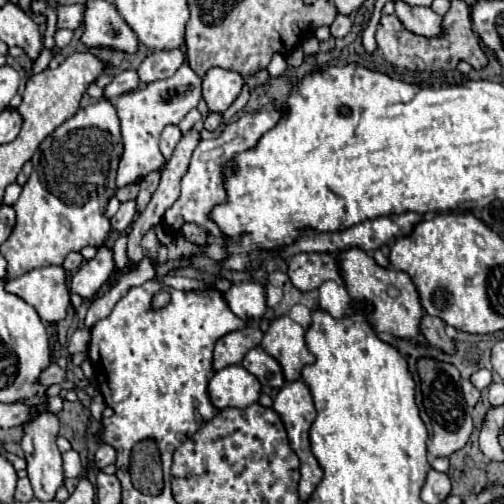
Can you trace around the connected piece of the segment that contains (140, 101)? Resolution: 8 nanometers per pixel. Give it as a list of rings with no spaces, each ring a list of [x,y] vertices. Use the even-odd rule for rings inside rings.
[[[183,64],[171,78],[151,82],[127,94],[121,94],[115,106],[121,120],[121,134],[125,144],[123,158],[117,170],[117,186],[131,184],[137,178],[143,178],[149,172],[165,166],[165,158],[159,152],[161,132],[167,124],[179,124],[185,114],[197,106],[197,102],[201,100],[201,78],[187,64]]]

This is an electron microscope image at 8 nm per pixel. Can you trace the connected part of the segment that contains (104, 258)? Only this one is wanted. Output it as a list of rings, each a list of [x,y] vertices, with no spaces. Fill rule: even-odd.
[[[99,246],[97,256],[85,262],[71,278],[71,292],[79,294],[81,298],[93,298],[101,284],[109,280],[113,268],[113,250],[109,246]]]

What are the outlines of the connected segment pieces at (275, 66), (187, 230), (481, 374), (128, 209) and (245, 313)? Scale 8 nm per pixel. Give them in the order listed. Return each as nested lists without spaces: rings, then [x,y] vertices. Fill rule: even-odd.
[[[275,52],[275,54],[271,56],[271,62],[269,62],[269,66],[267,66],[269,74],[271,74],[271,76],[281,76],[281,74],[285,72],[285,68],[287,68],[285,54],[281,54],[281,52]]]
[[[193,222],[183,224],[181,230],[179,230],[179,234],[181,234],[185,240],[189,240],[189,242],[195,242],[195,244],[207,244],[207,232],[205,232],[201,226],[193,224]]]
[[[477,370],[473,376],[471,376],[471,384],[479,390],[487,388],[491,384],[491,372],[489,370]]]
[[[129,200],[129,202],[121,204],[121,208],[117,210],[117,214],[111,218],[111,226],[113,226],[113,230],[123,232],[123,230],[133,222],[135,214],[137,214],[137,204],[135,204],[135,200]]]
[[[255,282],[235,284],[223,294],[231,312],[243,320],[261,318],[265,314],[265,288]]]

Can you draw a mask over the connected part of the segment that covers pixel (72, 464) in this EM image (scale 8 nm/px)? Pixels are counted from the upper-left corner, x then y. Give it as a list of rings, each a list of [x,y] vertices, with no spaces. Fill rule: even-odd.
[[[73,449],[62,454],[62,462],[65,478],[77,478],[83,471],[79,454]]]

